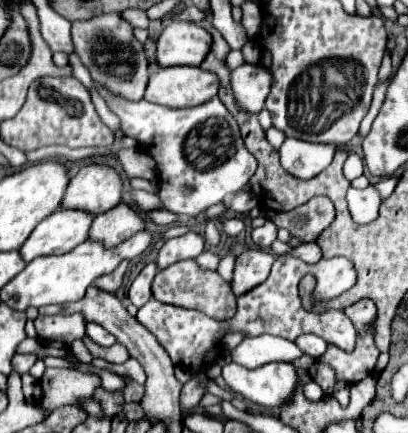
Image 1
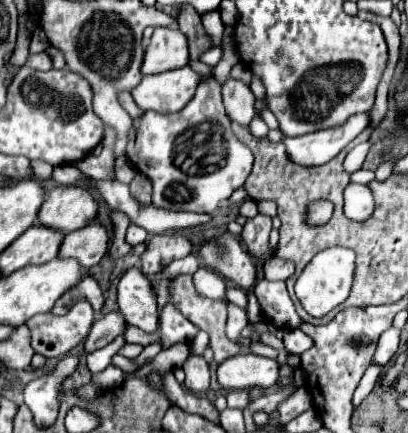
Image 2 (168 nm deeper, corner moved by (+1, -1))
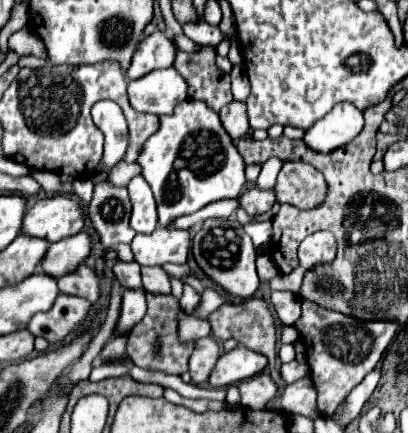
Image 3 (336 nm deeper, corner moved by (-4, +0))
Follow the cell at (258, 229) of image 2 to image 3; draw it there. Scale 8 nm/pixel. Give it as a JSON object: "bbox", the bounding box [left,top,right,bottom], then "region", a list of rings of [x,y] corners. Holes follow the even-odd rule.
{"bbox":[240,186,276,216],"region":[[[256,186],[250,188],[246,194],[240,196],[240,206],[252,214],[252,216],[258,216],[258,214],[266,214],[268,210],[272,210],[276,198],[274,198],[274,190],[258,190]]]}

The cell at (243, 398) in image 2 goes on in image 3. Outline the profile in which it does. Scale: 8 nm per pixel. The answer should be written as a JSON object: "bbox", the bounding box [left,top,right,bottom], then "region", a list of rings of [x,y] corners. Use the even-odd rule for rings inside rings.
{"bbox":[238,372,278,410],"region":[[[262,372],[250,380],[244,380],[238,384],[240,388],[240,404],[244,408],[252,408],[252,410],[260,410],[262,406],[266,406],[264,402],[268,402],[270,398],[276,396],[278,388],[276,384],[270,380],[270,374],[268,372]]]}

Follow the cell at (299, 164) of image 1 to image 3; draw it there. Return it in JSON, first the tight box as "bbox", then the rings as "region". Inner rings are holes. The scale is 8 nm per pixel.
{"bbox":[304,102,364,154],"region":[[[344,102],[340,106],[334,106],[332,112],[328,112],[322,120],[318,120],[310,130],[304,134],[304,142],[308,148],[330,154],[338,146],[344,146],[352,142],[364,126],[362,112],[356,110],[352,104]]]}

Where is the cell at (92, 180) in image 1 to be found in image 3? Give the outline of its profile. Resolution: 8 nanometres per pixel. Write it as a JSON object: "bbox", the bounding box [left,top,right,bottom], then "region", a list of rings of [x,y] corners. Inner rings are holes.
{"bbox":[22,196,84,242],"region":[[[50,196],[38,200],[28,208],[22,232],[46,242],[58,242],[62,238],[74,236],[84,228],[84,208],[80,202],[68,196]]]}

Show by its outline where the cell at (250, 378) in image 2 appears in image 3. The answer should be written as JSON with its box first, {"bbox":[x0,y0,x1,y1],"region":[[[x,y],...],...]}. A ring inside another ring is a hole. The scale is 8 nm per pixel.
{"bbox":[208,346,268,388],"region":[[[238,346],[226,354],[222,354],[208,378],[214,388],[228,388],[232,384],[244,382],[248,378],[258,376],[268,366],[268,358],[244,346]]]}

